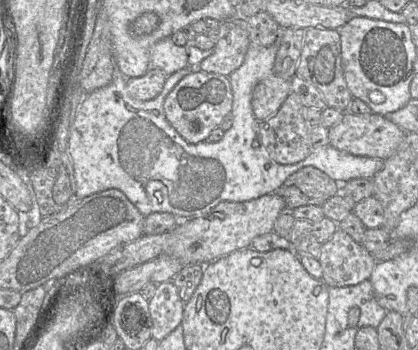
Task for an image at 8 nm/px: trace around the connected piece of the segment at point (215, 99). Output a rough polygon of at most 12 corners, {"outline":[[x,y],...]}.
{"outline":[[191,69],[165,97],[170,125],[206,141],[232,110],[228,76]]}

